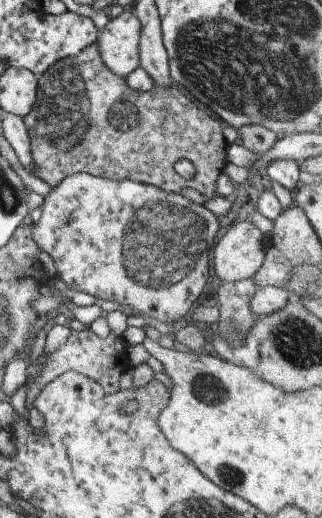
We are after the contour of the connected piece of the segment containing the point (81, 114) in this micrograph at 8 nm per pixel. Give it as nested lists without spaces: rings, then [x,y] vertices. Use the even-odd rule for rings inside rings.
[[[96,43],[86,46],[72,57],[56,61],[46,71],[37,75],[37,82],[34,103],[30,107],[30,113],[23,117],[34,161],[38,161],[38,157],[48,157],[48,163],[52,161],[52,165],[62,167],[60,161],[56,163],[56,157],[60,157],[62,151],[72,157],[72,161],[68,163],[68,171],[72,173],[66,173],[66,176],[82,171],[102,179],[127,179],[147,183],[168,193],[178,194],[182,189],[190,187],[196,189],[205,200],[216,196],[215,181],[227,162],[227,144],[222,135],[222,121],[206,108],[198,109],[192,99],[188,99],[180,91],[176,83],[172,82],[170,87],[154,86],[145,92],[134,91],[124,83],[124,76],[114,75],[104,65]],[[178,159],[188,159],[192,163],[194,175],[190,179],[183,179],[174,172],[172,167]]]

